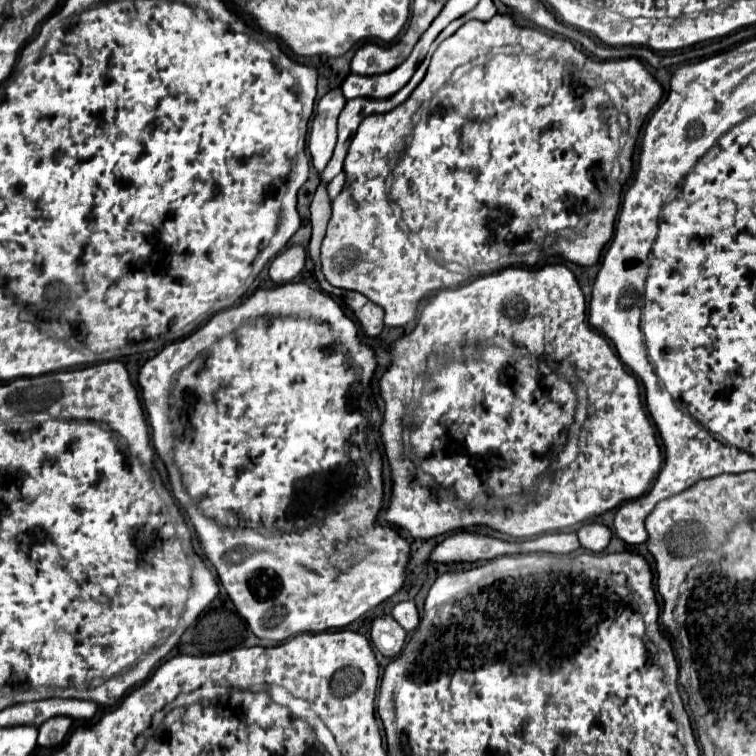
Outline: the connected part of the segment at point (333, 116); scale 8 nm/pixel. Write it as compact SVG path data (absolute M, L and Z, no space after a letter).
M341 88L329 90L317 102L317 116L313 118L309 136L309 152L313 156L313 166L317 168L317 172L323 172L323 168L331 160L337 142L337 118L343 106L345 106L345 96Z

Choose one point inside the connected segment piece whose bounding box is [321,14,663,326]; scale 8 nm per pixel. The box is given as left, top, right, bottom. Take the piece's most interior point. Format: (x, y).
(534, 173)

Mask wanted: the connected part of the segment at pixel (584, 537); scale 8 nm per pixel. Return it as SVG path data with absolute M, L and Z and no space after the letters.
M591 522L591 524L583 524L579 530L579 542L583 548L591 550L591 552L601 552L607 548L609 540L611 540L611 528L607 528L601 522Z

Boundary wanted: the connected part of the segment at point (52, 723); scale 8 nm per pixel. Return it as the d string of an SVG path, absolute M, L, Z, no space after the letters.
M53 716L53 718L45 720L45 724L39 726L39 740L37 740L39 746L55 748L55 746L63 744L71 724L73 724L73 720L69 716Z

